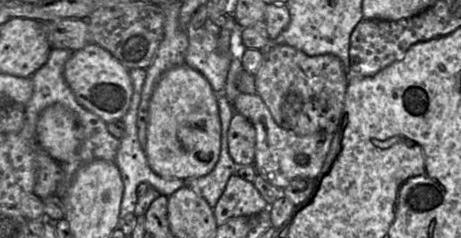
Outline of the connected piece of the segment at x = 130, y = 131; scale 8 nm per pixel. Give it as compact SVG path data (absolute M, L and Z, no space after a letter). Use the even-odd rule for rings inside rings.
M135 68L130 70L130 77L133 86L133 93L131 102L127 113L121 119L124 123L124 135L120 138L120 146L117 151L115 163L120 171L121 178L124 185L124 192L122 202L120 204L120 219L123 219L126 215L133 213L137 204L137 187L141 183L150 184L155 188L160 195L169 197L175 191L184 186L184 179L179 178L163 178L156 174L148 164L147 157L143 148L141 147L137 136L137 112L141 100L141 93L146 79L146 69Z

